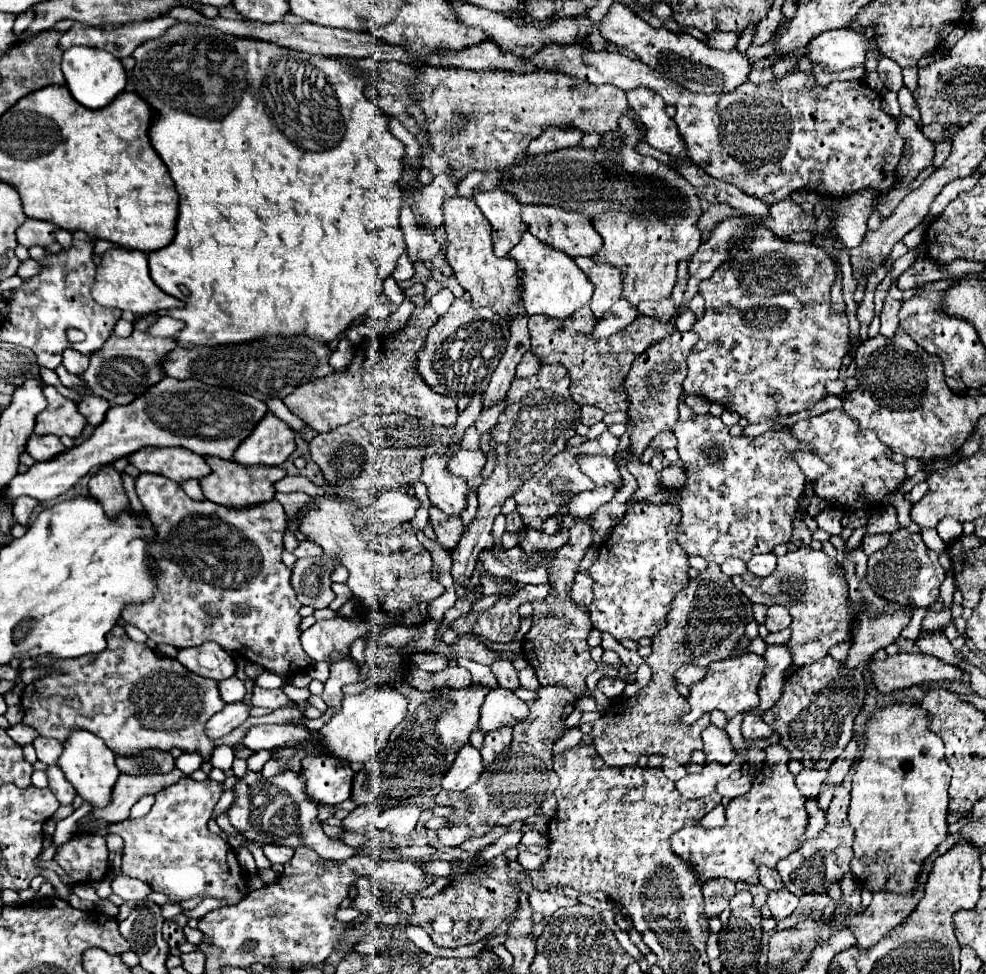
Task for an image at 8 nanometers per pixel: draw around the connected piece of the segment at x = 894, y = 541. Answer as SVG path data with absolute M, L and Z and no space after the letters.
M900 528L894 534L890 534L890 542L886 548L874 552L868 558L866 580L878 596L882 596L890 602L910 604L916 608L928 608L930 604L934 604L938 600L940 584L944 582L944 574L946 574L944 568L938 564L938 554L922 542L920 532L910 534L908 530Z

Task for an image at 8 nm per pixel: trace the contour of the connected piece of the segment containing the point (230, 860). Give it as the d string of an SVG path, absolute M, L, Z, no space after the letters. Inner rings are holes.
M184 776L176 784L164 788L156 794L156 802L146 816L136 818L136 820L128 818L128 820L110 824L106 830L124 838L122 872L126 876L140 878L142 882L148 882L152 886L152 890L164 892L174 902L188 900L194 896L202 896L202 898L216 896L216 898L224 898L228 904L236 904L238 900L242 900L248 894L246 872L238 866L236 854L230 848L230 844L226 844L220 836L210 834L206 828L206 822L212 816L212 810L214 810L216 802L220 800L222 790L224 790L222 782L216 782L210 778L204 782L196 782L196 780Z

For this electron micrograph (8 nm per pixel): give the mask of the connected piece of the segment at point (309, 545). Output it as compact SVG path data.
M302 540L300 546L294 550L294 556L296 558L306 558L306 556L322 556L322 548L310 540Z

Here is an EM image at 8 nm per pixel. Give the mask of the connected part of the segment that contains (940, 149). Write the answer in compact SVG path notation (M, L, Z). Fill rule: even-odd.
M944 140L944 142L936 142L936 156L934 156L934 168L940 168L942 166L942 162L948 158L948 154L950 154L950 140Z

